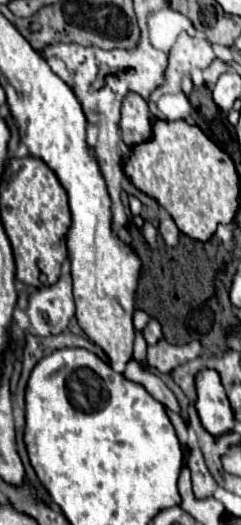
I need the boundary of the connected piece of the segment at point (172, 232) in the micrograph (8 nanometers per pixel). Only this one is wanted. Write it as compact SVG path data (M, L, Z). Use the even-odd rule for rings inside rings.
M165 214L165 216L161 218L159 232L161 232L161 236L163 236L163 240L165 240L165 244L167 244L167 246L175 246L175 244L177 244L180 231L179 228L175 226L175 222L173 222L173 218L171 218L169 214Z

